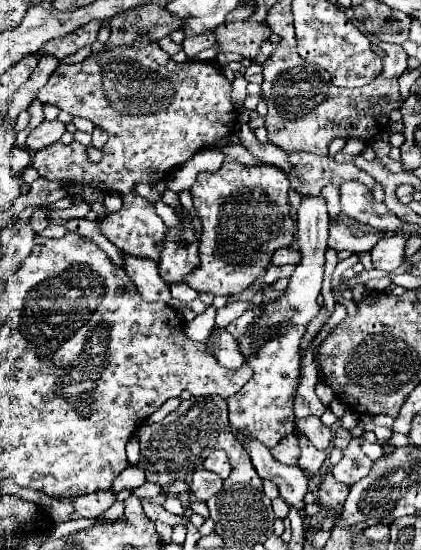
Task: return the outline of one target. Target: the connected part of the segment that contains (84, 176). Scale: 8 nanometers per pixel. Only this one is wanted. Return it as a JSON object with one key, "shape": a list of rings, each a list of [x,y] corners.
{"shape":[[[150,40],[134,42],[132,46],[116,46],[108,52],[90,56],[80,64],[72,64],[72,66],[60,64],[56,72],[50,76],[48,84],[38,92],[38,100],[42,104],[46,102],[54,104],[72,116],[88,118],[98,128],[102,128],[108,134],[108,142],[102,148],[106,156],[100,162],[90,162],[86,156],[84,144],[72,142],[66,146],[62,142],[56,142],[50,148],[36,152],[32,158],[32,166],[38,170],[40,176],[48,180],[76,182],[76,184],[88,182],[88,186],[98,188],[100,192],[122,194],[124,206],[120,208],[120,212],[107,214],[103,220],[97,220],[98,230],[124,254],[158,262],[160,252],[162,252],[162,242],[166,236],[166,226],[156,214],[154,206],[136,194],[136,186],[142,182],[156,184],[164,180],[166,174],[180,168],[196,152],[216,146],[222,138],[232,134],[238,124],[238,112],[234,112],[230,94],[232,94],[232,86],[224,78],[220,68],[216,68],[210,62],[178,64],[168,54],[164,54],[156,42],[150,42]]]}

